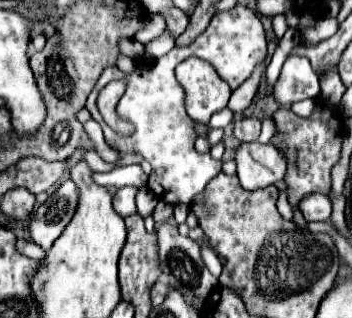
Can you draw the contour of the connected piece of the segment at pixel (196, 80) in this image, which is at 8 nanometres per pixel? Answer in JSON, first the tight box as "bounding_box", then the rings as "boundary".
{"bounding_box":[175,57,231,125],"boundary":[[[189,57],[177,65],[175,75],[185,89],[185,109],[193,121],[207,125],[213,113],[227,107],[231,89],[207,61]]]}

